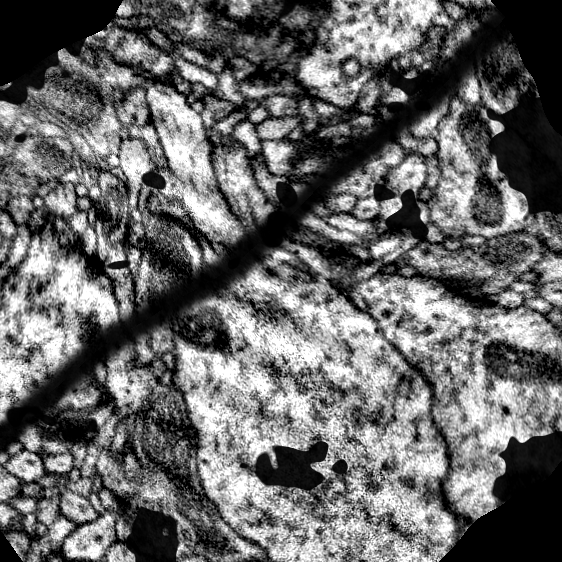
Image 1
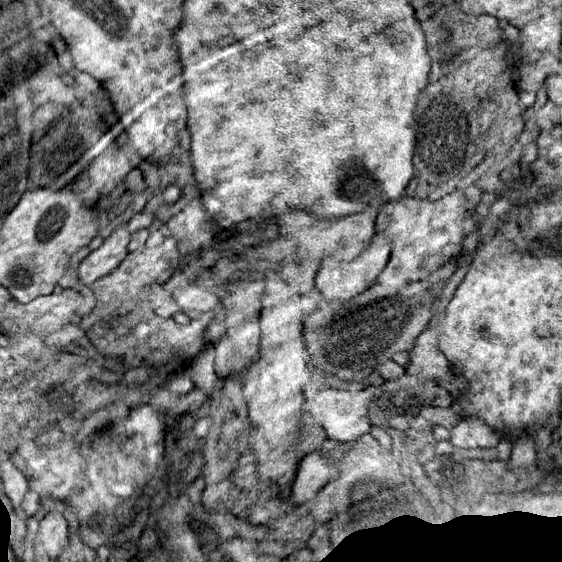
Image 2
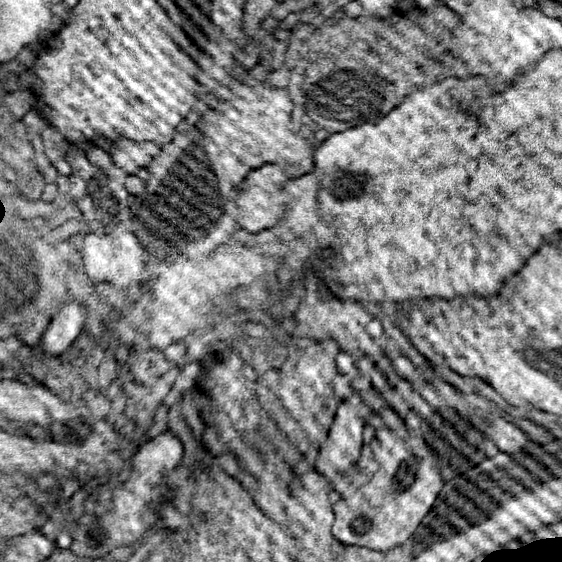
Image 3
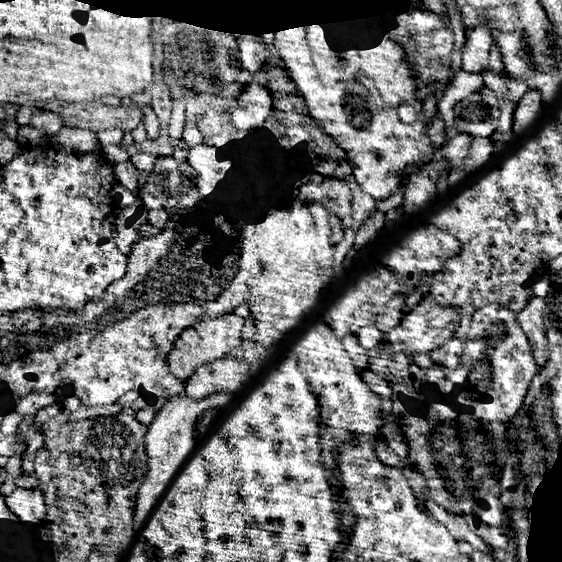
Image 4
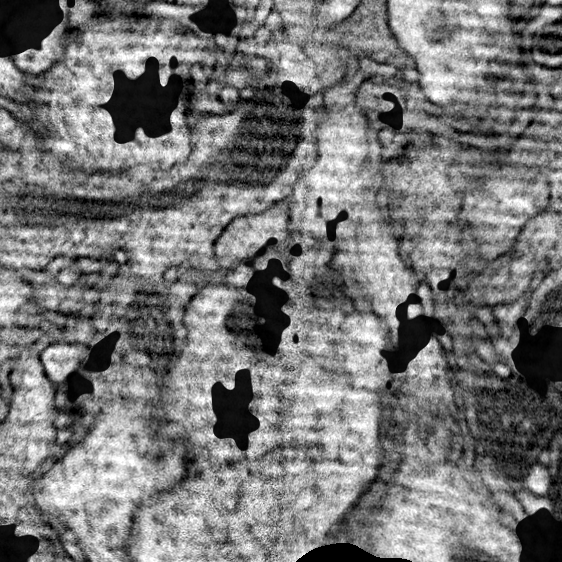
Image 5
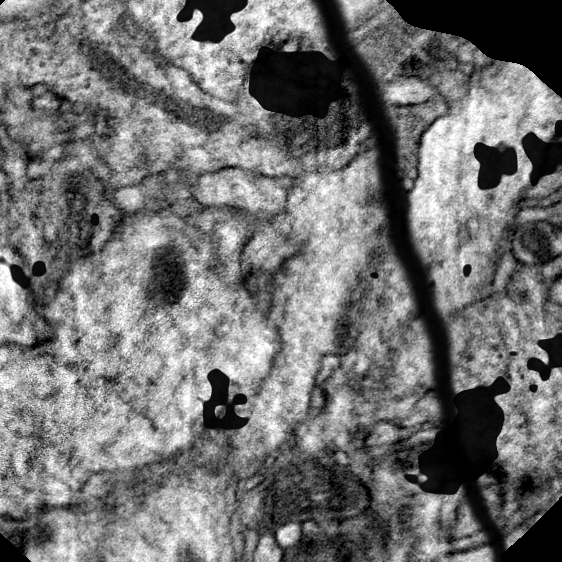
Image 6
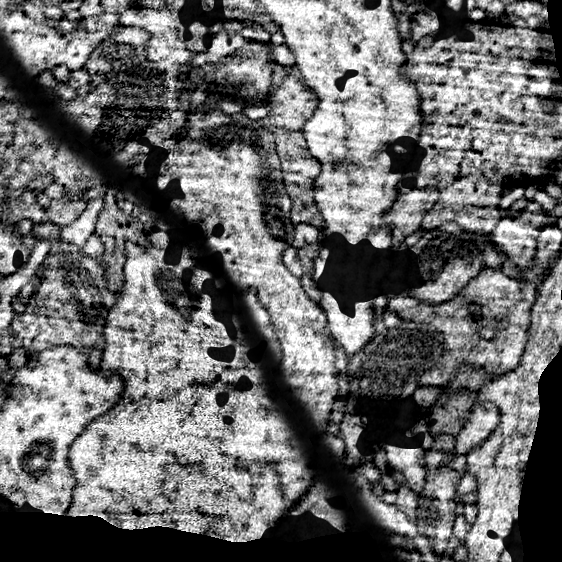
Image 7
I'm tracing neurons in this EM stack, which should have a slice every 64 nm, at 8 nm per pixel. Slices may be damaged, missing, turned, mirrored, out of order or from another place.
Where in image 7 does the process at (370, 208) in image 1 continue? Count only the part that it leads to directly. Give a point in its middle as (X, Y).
(304, 234)

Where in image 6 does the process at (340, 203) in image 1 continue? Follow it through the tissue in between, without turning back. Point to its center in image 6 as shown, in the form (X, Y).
(330, 363)

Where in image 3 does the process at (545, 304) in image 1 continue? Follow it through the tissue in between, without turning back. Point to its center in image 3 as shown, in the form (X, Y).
(547, 419)

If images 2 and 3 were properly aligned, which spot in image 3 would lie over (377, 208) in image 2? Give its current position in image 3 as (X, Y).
(312, 173)

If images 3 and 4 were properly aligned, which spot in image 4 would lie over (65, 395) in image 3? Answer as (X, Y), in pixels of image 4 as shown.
(313, 102)

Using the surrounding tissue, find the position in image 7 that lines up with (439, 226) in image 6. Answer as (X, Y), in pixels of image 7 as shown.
(329, 46)

